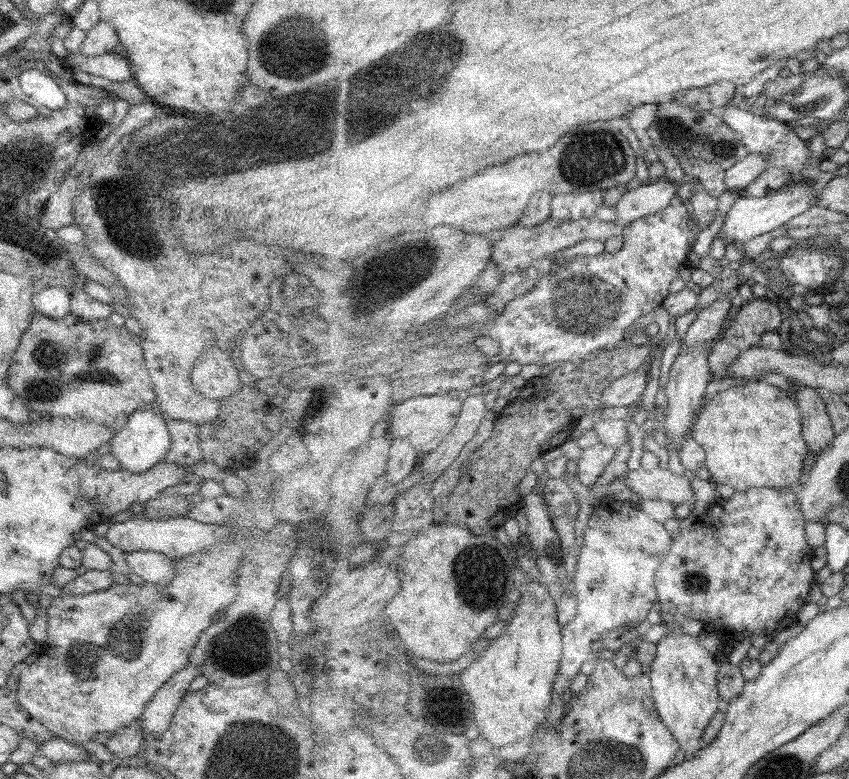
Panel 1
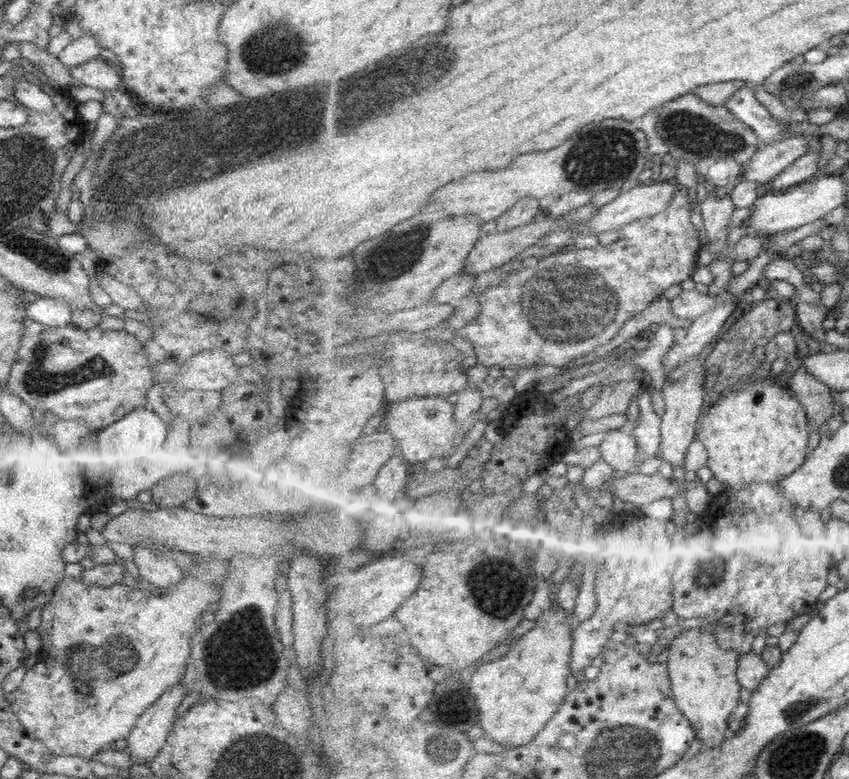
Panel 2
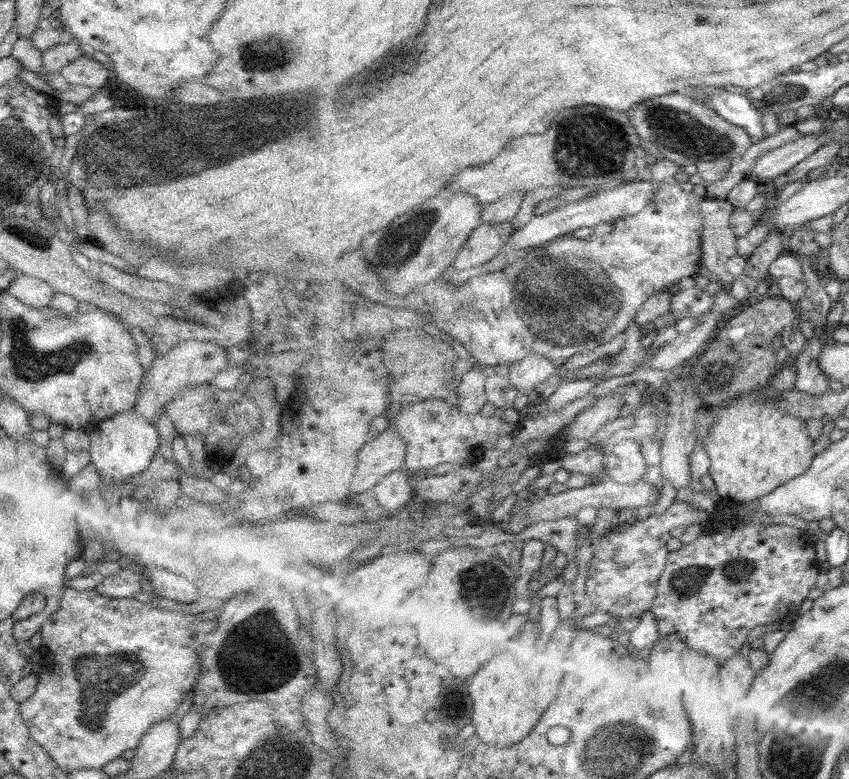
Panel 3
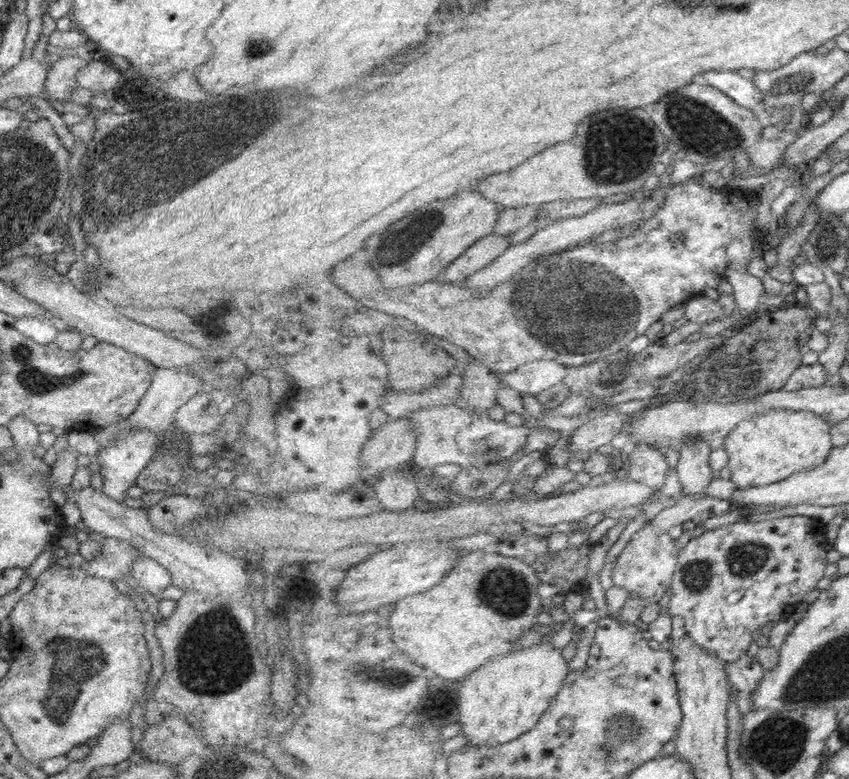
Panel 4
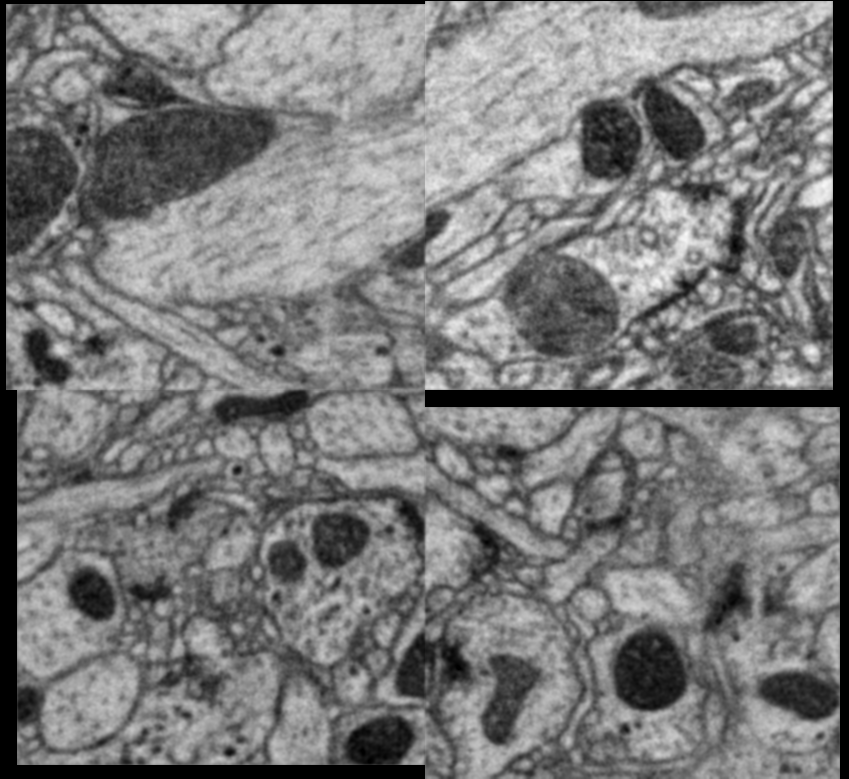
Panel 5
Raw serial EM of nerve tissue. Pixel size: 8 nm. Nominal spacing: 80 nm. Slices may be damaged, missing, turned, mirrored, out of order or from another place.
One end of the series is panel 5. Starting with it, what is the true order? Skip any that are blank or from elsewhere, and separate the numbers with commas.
5, 4, 3, 2, 1

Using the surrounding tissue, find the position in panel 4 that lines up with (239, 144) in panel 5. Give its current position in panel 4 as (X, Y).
(220, 137)

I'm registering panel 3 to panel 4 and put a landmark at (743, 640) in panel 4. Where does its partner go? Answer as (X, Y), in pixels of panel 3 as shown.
(738, 649)

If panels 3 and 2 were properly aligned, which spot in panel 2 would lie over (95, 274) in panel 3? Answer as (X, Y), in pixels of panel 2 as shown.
(108, 297)

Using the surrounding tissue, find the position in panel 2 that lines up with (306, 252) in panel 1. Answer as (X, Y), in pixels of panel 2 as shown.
(304, 242)

